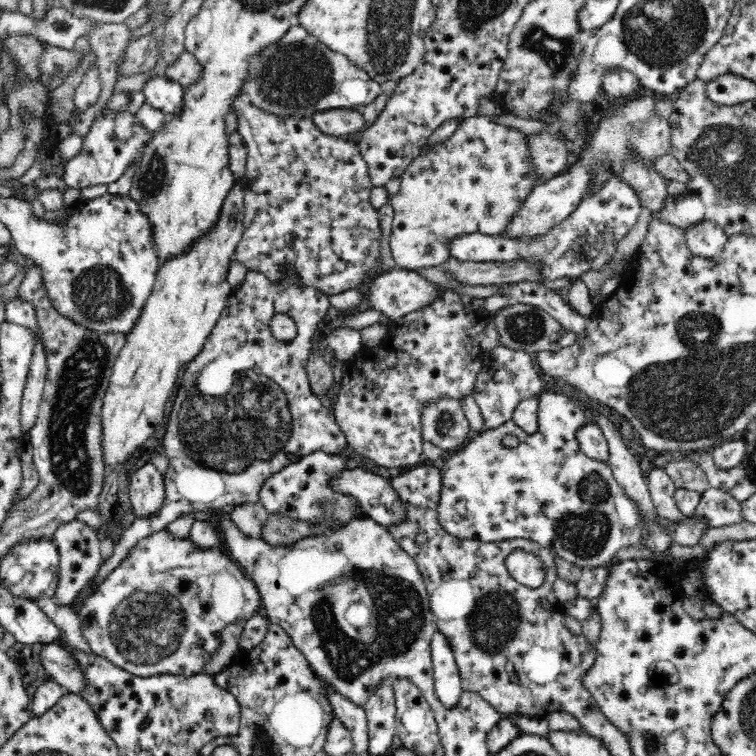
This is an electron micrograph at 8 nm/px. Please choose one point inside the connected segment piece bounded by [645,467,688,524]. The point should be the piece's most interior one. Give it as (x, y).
(662, 490)

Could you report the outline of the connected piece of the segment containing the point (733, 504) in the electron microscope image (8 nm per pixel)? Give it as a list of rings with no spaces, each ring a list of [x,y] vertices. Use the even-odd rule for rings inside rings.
[[[710,486],[701,494],[693,515],[712,528],[720,528],[742,521],[741,514],[741,502],[729,492]]]

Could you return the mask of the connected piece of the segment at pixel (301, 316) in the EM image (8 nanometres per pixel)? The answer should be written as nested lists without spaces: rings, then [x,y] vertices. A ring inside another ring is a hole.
[[[283,266],[281,270],[282,273],[284,273],[283,280],[276,284],[272,283],[268,277],[262,276],[260,272],[254,270],[252,270],[252,274],[248,274],[248,278],[244,277],[244,280],[236,286],[236,290],[232,289],[231,294],[228,296],[227,306],[224,306],[224,310],[220,313],[220,318],[212,329],[200,354],[198,354],[194,360],[188,362],[188,366],[186,366],[186,370],[184,370],[184,374],[182,374],[182,383],[177,390],[169,420],[167,420],[165,425],[164,434],[160,439],[164,452],[170,457],[169,467],[165,472],[164,482],[166,485],[166,500],[164,500],[163,508],[158,515],[140,518],[133,521],[128,528],[123,530],[122,536],[118,542],[115,542],[112,556],[100,566],[100,570],[98,570],[93,577],[94,581],[102,582],[108,576],[109,571],[114,570],[120,564],[120,561],[125,557],[129,548],[132,548],[141,538],[147,537],[149,534],[166,527],[167,524],[170,524],[178,515],[190,514],[190,512],[194,514],[208,513],[211,510],[221,509],[230,504],[234,506],[254,504],[259,502],[259,492],[268,481],[268,478],[272,478],[272,476],[284,470],[286,466],[293,465],[295,462],[300,461],[301,458],[314,452],[322,451],[326,454],[340,454],[342,451],[347,450],[348,444],[344,432],[340,429],[340,425],[336,423],[336,419],[334,420],[332,410],[330,410],[330,422],[328,422],[328,416],[326,416],[326,412],[324,412],[324,402],[318,400],[316,395],[311,391],[309,379],[305,370],[307,361],[313,350],[312,336],[314,336],[314,331],[319,321],[323,316],[326,316],[326,312],[331,308],[329,296],[317,290],[315,286],[310,286],[300,281],[296,268],[293,270],[292,267]],[[278,312],[288,314],[290,318],[295,320],[297,336],[291,341],[278,341],[271,333],[270,318],[272,318],[274,314],[278,314]]]

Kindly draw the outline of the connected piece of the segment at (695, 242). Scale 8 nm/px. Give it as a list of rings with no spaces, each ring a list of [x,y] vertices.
[[[700,222],[700,225],[685,231],[685,242],[693,256],[715,258],[722,253],[728,237],[712,222]]]

